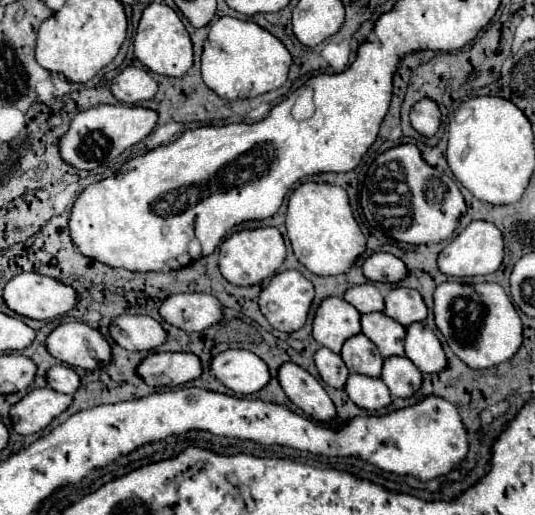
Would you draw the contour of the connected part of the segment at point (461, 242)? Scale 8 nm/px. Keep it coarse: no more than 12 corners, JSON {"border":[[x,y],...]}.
{"border":[[472,221],[438,255],[450,277],[494,273],[502,233]]}

